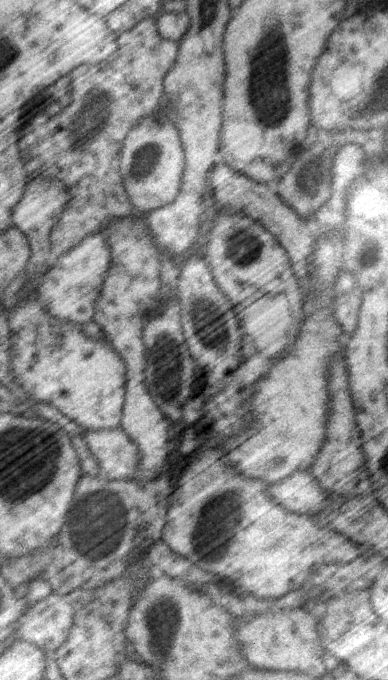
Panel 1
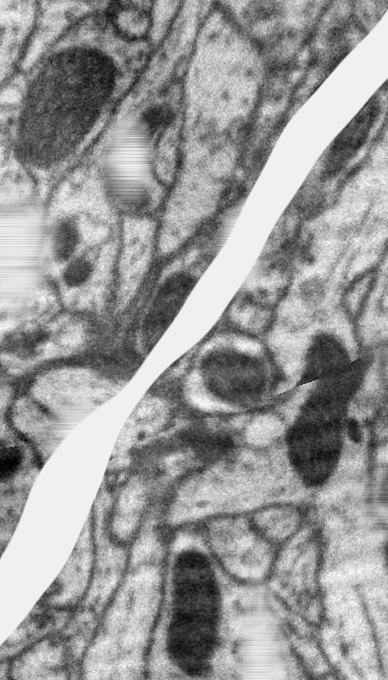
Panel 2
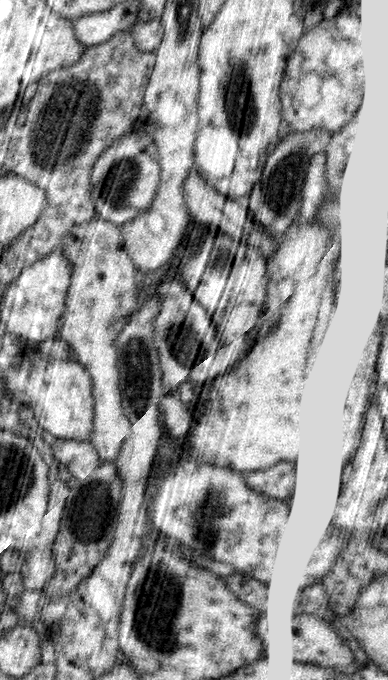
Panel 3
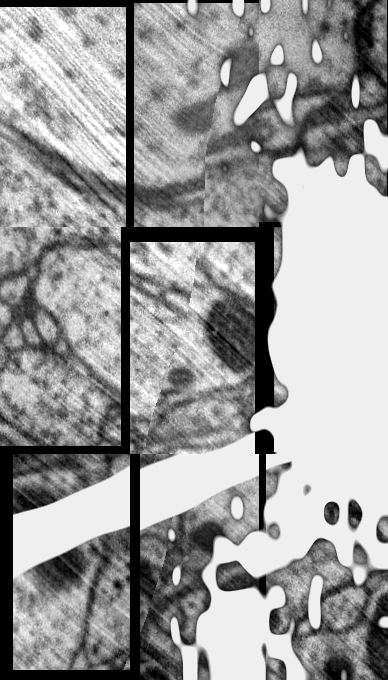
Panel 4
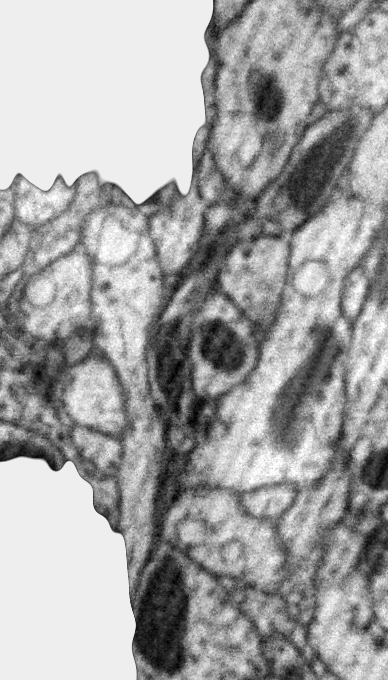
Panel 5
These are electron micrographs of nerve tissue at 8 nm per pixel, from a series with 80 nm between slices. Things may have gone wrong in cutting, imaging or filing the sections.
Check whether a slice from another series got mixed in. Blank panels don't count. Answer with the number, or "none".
4

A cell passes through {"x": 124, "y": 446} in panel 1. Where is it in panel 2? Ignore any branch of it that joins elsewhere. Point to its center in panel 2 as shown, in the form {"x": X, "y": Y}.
{"x": 40, "y": 428}

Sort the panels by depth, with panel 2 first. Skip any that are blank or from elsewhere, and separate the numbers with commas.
2, 5, 3, 1

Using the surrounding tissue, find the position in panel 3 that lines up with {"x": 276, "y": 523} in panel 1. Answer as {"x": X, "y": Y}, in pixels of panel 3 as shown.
{"x": 272, "y": 508}

